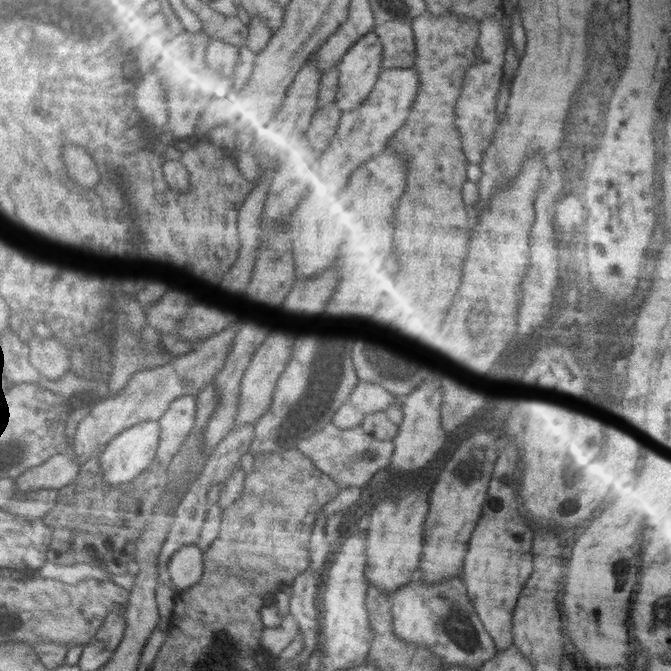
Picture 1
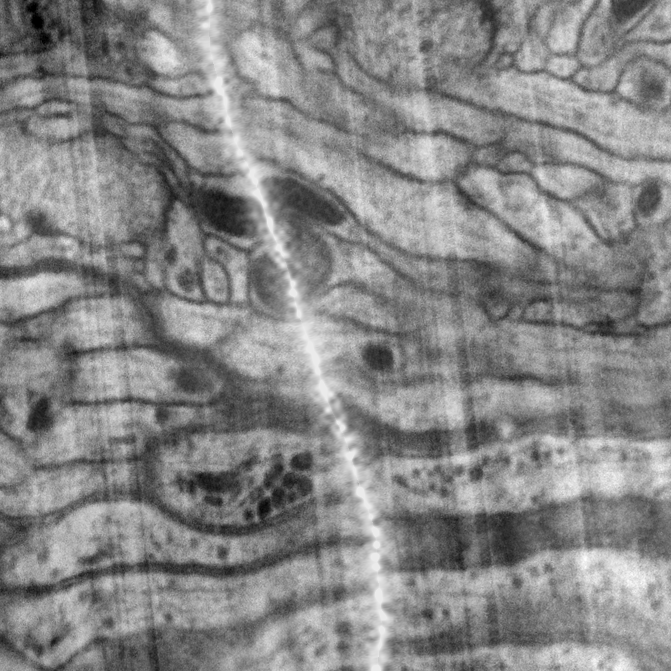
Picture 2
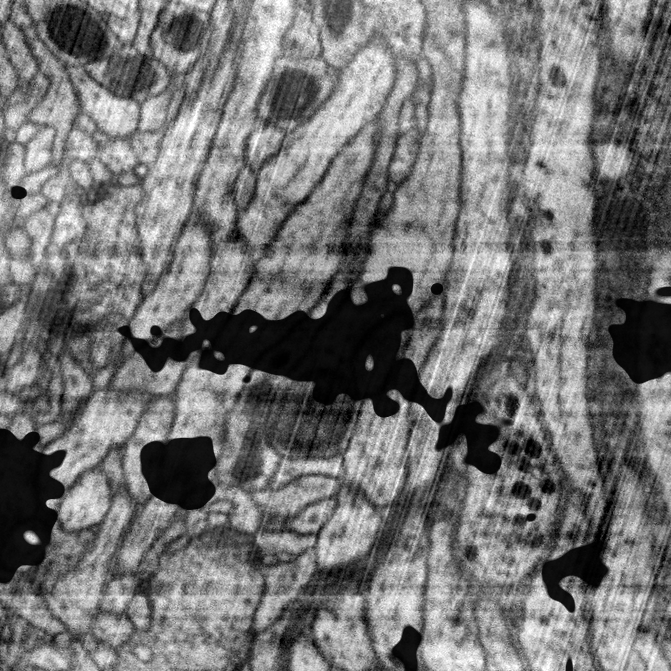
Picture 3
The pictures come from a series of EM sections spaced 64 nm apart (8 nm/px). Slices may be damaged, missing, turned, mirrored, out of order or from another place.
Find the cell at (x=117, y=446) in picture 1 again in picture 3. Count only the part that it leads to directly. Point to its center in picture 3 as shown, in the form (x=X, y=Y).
(x=87, y=505)

